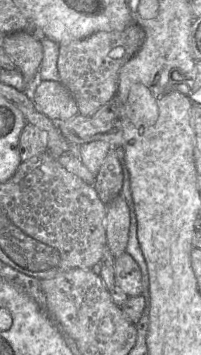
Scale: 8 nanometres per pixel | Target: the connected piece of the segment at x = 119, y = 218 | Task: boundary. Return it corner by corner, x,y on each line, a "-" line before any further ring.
122,196
107,205
105,228
107,247
117,259
126,252
130,228
130,210

